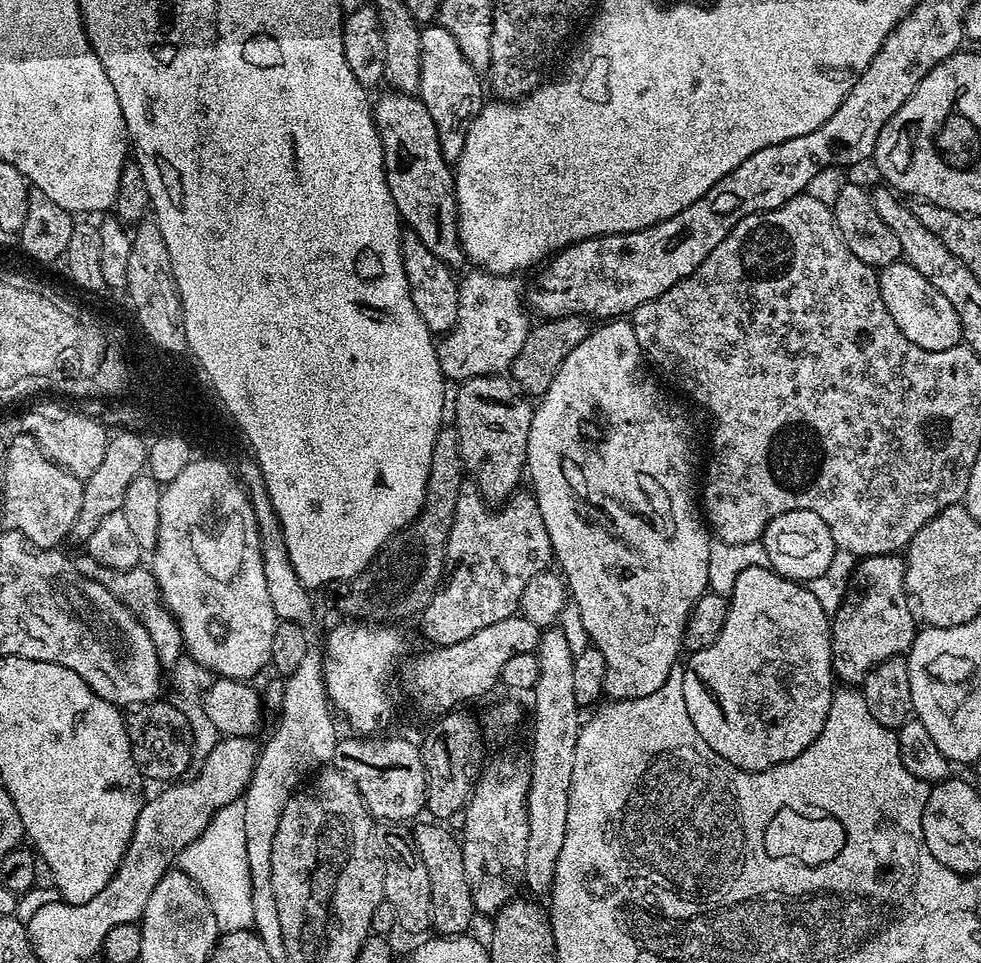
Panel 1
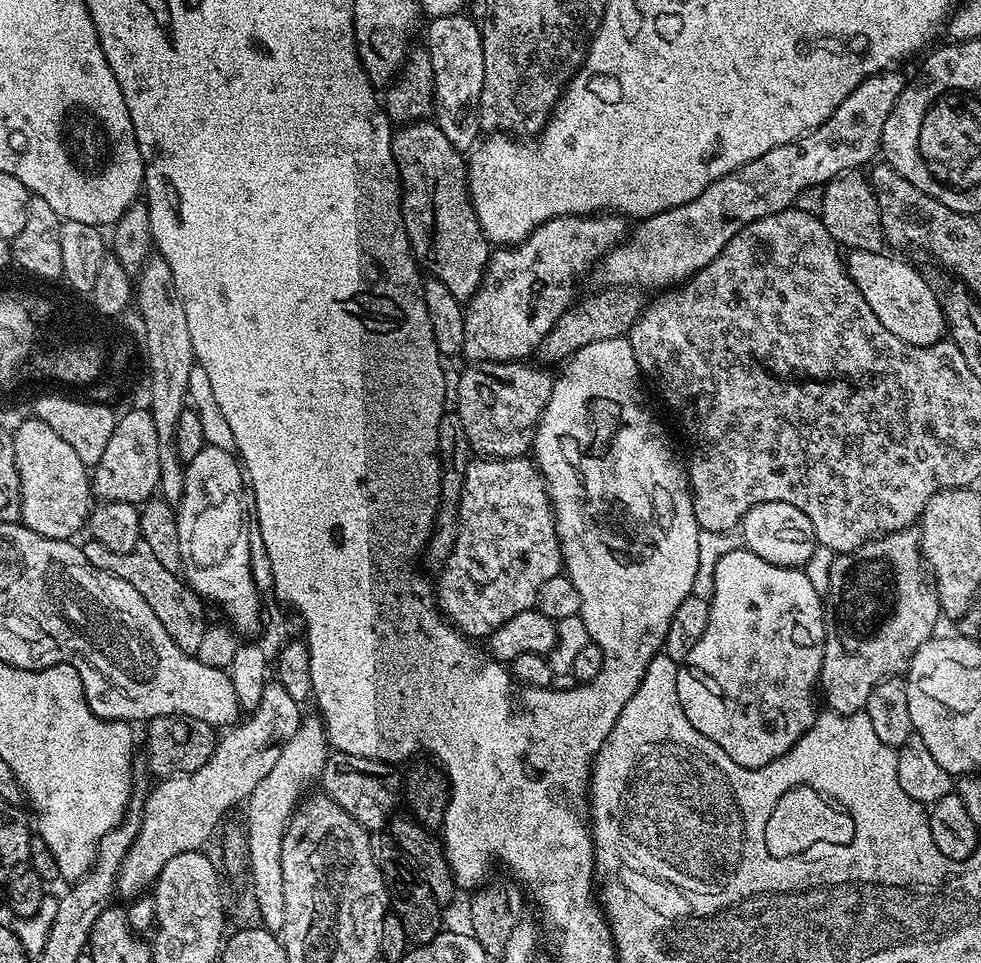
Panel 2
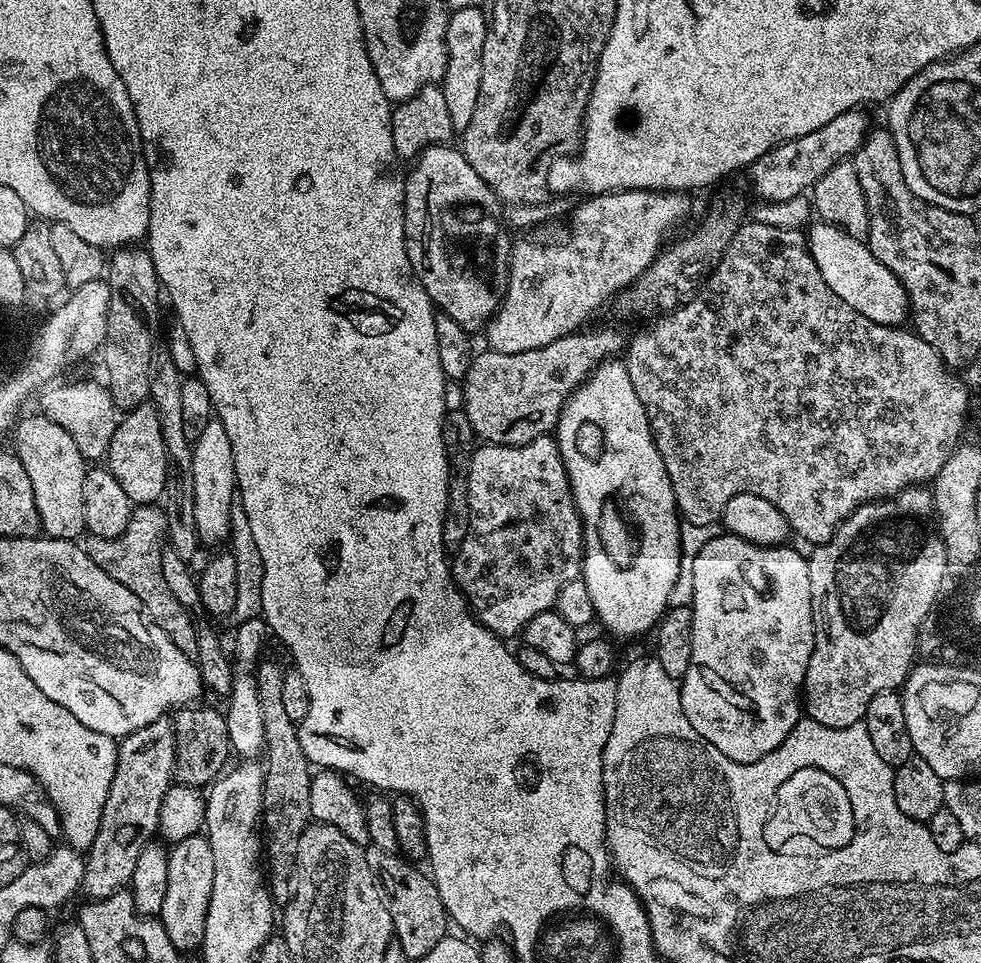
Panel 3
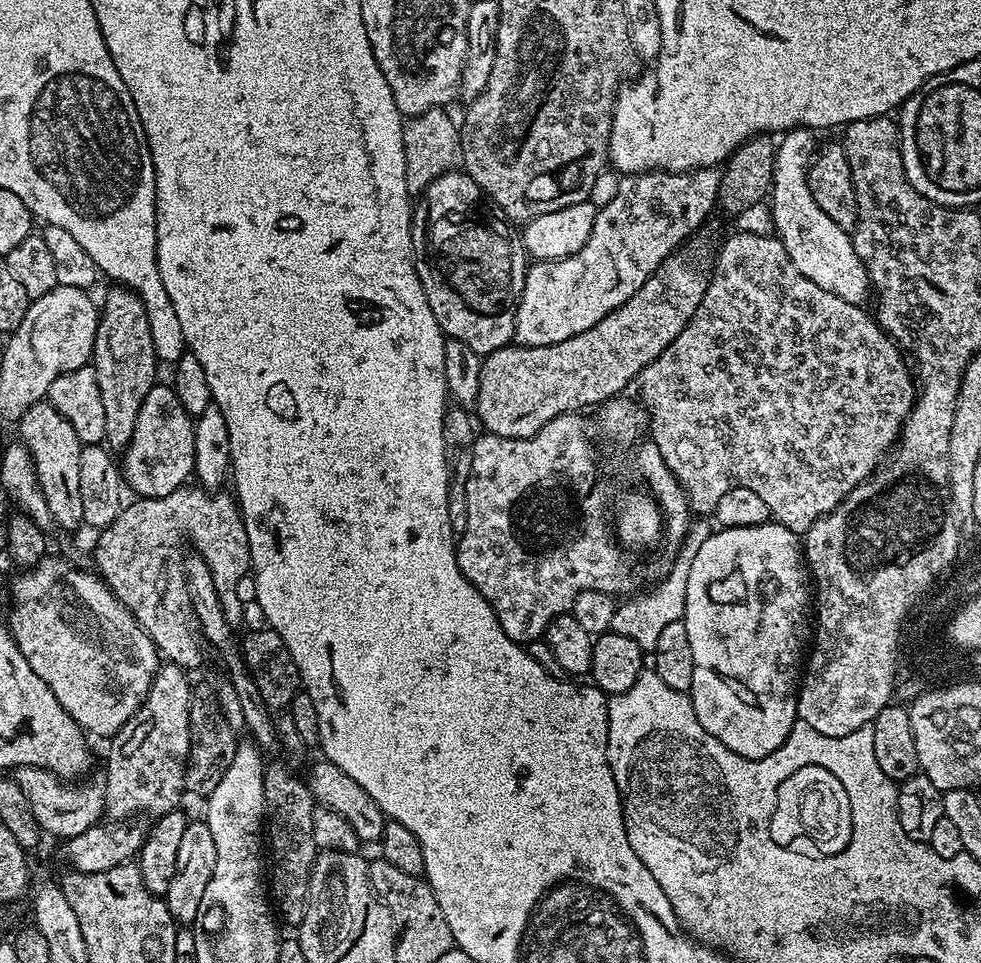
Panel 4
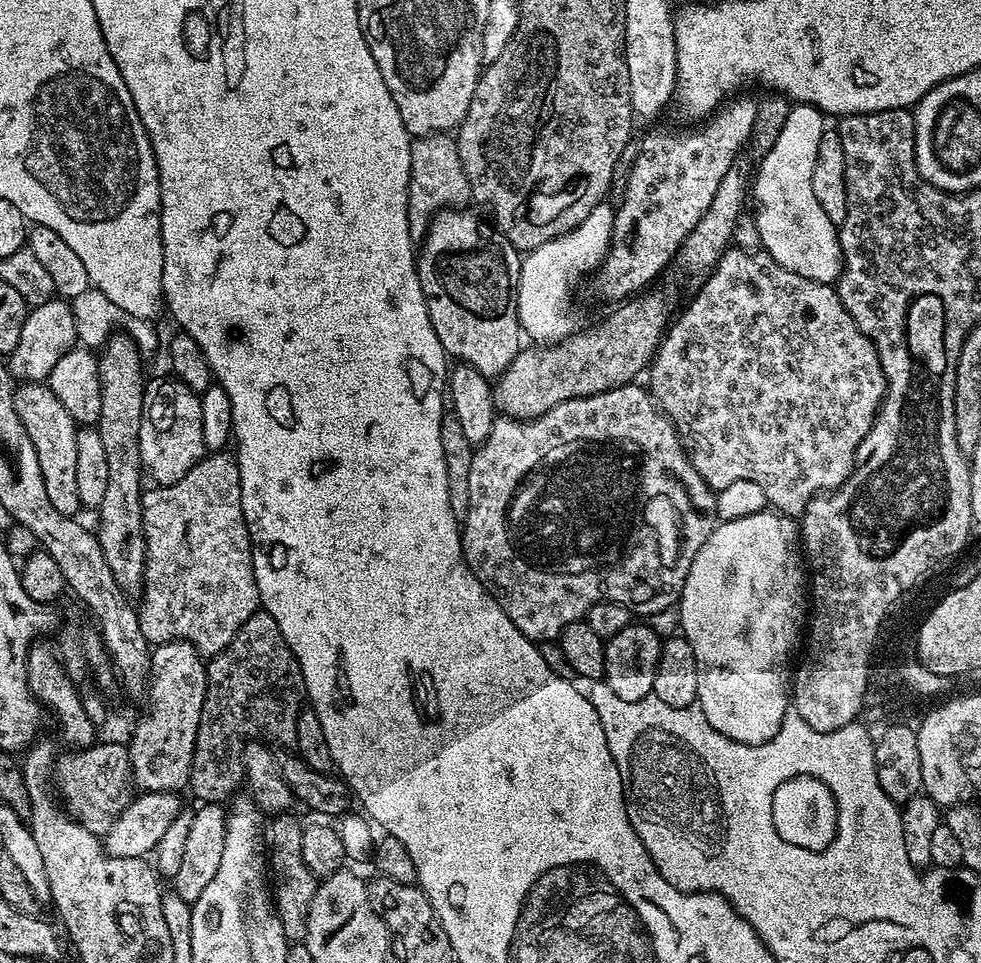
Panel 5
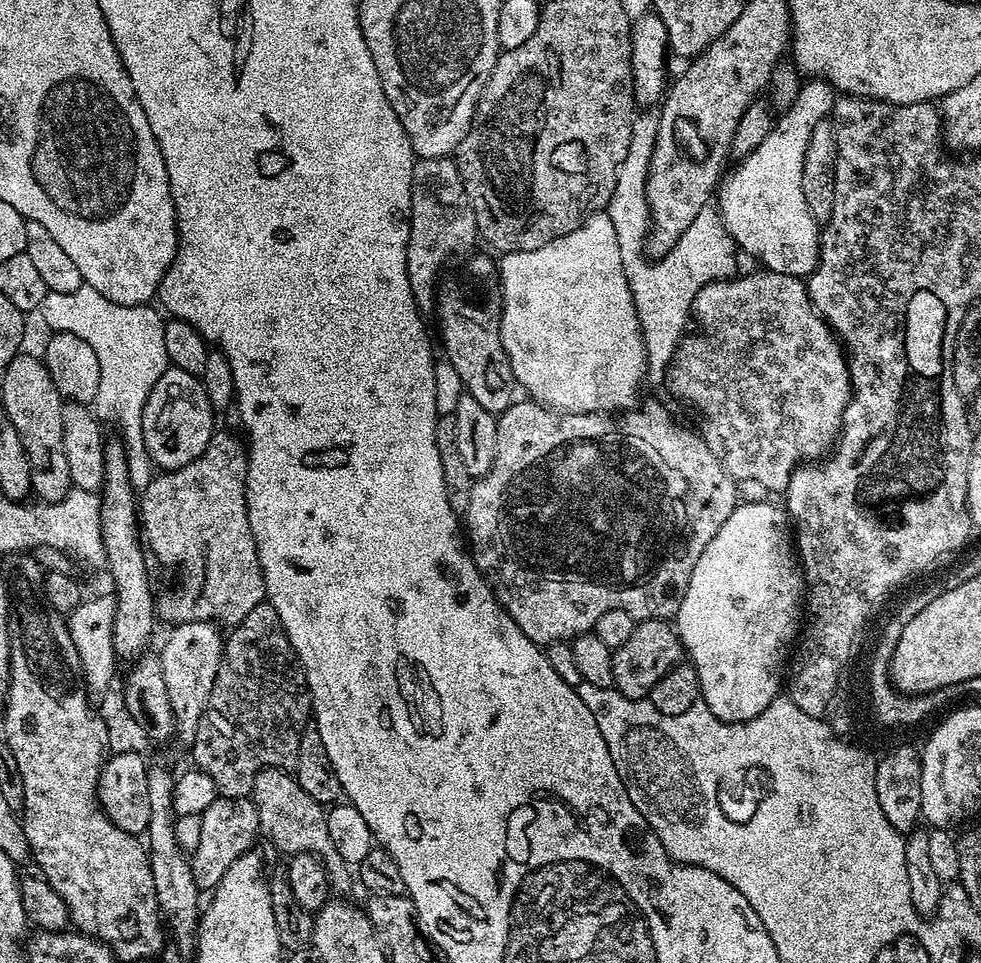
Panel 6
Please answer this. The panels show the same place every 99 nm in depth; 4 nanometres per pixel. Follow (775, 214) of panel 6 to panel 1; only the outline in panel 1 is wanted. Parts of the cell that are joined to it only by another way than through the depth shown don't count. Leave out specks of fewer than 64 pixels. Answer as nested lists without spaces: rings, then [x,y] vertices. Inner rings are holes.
[[[897,262],[879,269],[878,275],[882,300],[886,302],[886,310],[890,310],[890,318],[894,318],[894,326],[898,326],[914,346],[922,346],[927,352],[950,352],[961,343],[964,331],[954,306],[950,306],[949,300],[934,290],[914,266]]]

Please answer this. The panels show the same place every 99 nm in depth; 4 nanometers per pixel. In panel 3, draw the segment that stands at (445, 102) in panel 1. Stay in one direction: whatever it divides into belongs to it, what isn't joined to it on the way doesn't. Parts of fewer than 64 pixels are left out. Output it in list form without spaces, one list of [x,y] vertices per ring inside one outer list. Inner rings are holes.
[[[483,7],[457,8],[449,15],[446,28],[446,46],[448,47],[448,61],[442,87],[446,96],[447,111],[457,133],[463,134],[466,126],[470,126],[470,118],[474,118],[474,106],[478,106],[478,86],[482,86],[482,46],[486,42],[489,17]]]

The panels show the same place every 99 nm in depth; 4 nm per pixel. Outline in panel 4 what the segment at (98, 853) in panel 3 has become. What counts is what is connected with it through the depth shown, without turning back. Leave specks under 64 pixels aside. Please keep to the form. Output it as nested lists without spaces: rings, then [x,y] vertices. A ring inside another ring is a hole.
[[[161,663],[140,709],[111,737],[108,769],[102,777],[104,811],[109,821],[131,821],[143,817],[143,812],[155,818],[181,807],[180,795],[186,792],[184,772],[192,745],[190,706],[194,688],[188,685],[188,676],[177,664]]]

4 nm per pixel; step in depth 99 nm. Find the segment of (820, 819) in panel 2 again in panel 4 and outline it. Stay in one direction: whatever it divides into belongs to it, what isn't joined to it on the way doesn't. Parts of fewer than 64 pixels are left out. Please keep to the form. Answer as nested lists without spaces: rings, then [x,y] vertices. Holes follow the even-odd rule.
[[[794,770],[794,774],[778,786],[776,807],[771,809],[768,818],[768,837],[783,848],[795,845],[795,840],[804,840],[803,847],[813,856],[841,852],[852,837],[850,798],[846,798],[842,782],[816,770]]]

